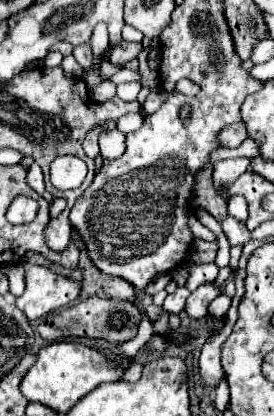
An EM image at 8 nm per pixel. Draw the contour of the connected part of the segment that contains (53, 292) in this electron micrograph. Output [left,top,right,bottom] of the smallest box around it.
[16,266,78,320]

